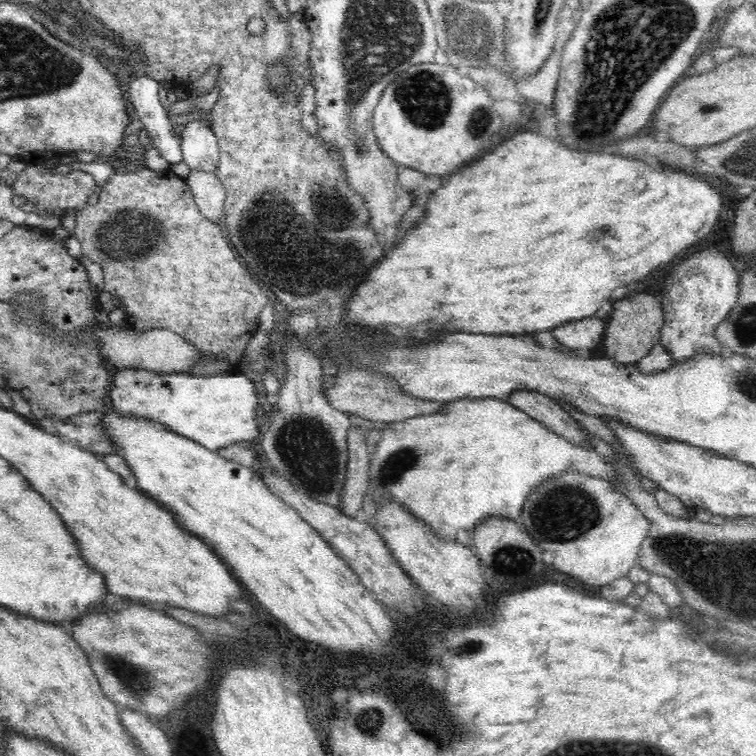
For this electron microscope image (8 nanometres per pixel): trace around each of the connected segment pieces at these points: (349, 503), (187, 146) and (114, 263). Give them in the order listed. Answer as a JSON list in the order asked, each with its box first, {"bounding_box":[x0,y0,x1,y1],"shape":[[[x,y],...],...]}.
[{"bounding_box":[338,427,372,517],"shape":[[[356,427],[348,432],[348,464],[345,483],[341,492],[338,509],[349,517],[354,517],[365,507],[366,492],[369,488],[369,464],[372,449],[366,444],[364,430]]]},{"bounding_box":[181,119,219,172],"shape":[[[192,119],[181,132],[182,155],[190,170],[215,172],[219,165],[219,144],[214,131],[204,120]]]},{"bounding_box":[74,167,268,376],"shape":[[[145,167],[138,168],[134,172],[128,172],[128,174],[116,173],[106,182],[106,186],[102,187],[99,195],[95,196],[91,203],[77,210],[75,219],[74,237],[81,244],[82,254],[100,264],[105,280],[103,290],[110,292],[112,296],[118,296],[126,304],[126,322],[132,330],[146,332],[156,328],[168,329],[195,346],[199,350],[199,354],[203,352],[203,359],[198,359],[197,363],[190,367],[187,372],[192,376],[212,376],[220,372],[240,372],[238,362],[240,362],[247,344],[255,335],[258,328],[258,314],[268,304],[268,298],[262,292],[262,288],[252,280],[248,270],[236,260],[234,252],[232,252],[232,245],[228,242],[228,238],[222,236],[218,223],[210,221],[200,212],[193,200],[187,181],[178,176],[172,167],[157,172]]]}]

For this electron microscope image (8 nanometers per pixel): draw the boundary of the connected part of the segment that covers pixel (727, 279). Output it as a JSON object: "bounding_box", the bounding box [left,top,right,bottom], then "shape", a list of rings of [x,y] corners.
{"bounding_box":[636,252,739,373],"shape":[[[720,252],[722,260],[724,260],[724,272],[718,272],[718,280],[714,276],[704,276],[700,272],[686,276],[684,282],[672,282],[666,280],[666,284],[662,287],[660,294],[662,298],[662,308],[664,311],[664,324],[661,328],[661,340],[656,344],[650,352],[637,360],[636,367],[644,373],[657,373],[658,371],[666,370],[673,361],[683,361],[698,353],[722,353],[725,351],[724,346],[717,339],[715,330],[734,308],[734,305],[739,301],[739,280],[738,272],[734,268],[734,264],[730,262],[730,256],[726,252]]]}

